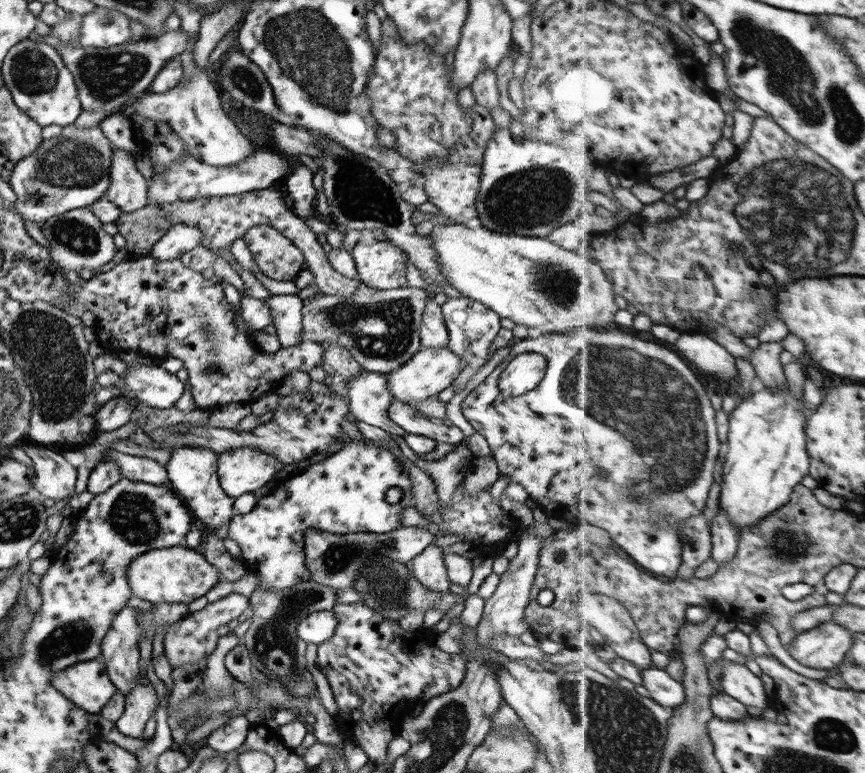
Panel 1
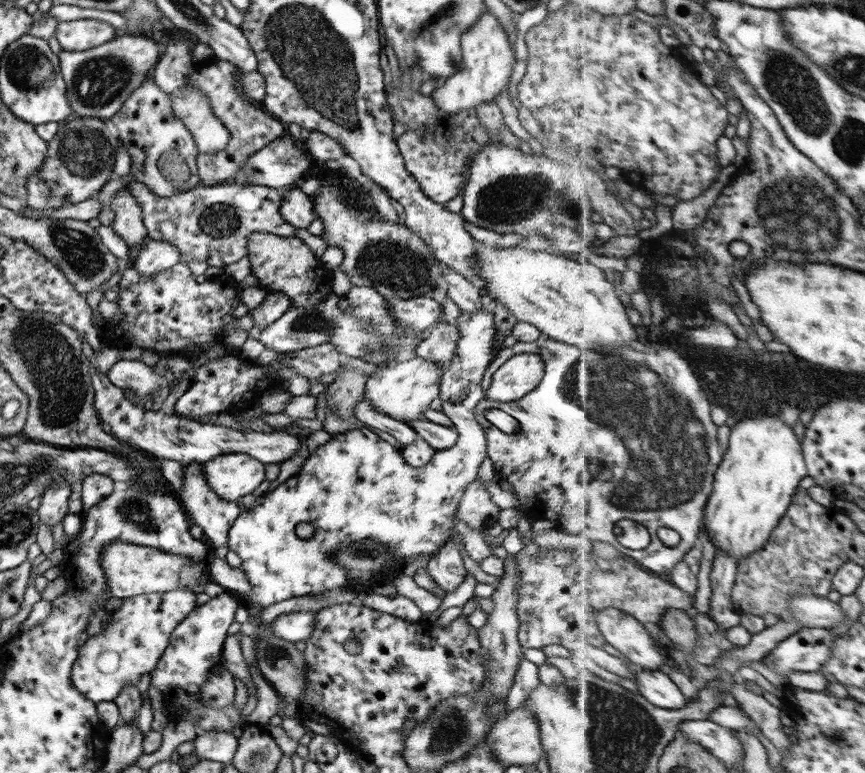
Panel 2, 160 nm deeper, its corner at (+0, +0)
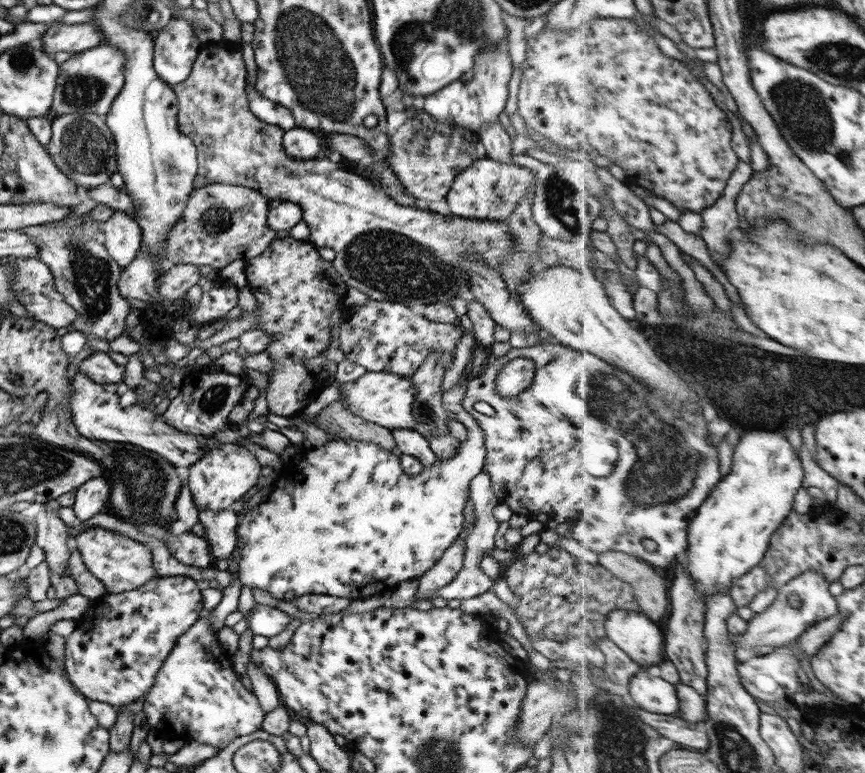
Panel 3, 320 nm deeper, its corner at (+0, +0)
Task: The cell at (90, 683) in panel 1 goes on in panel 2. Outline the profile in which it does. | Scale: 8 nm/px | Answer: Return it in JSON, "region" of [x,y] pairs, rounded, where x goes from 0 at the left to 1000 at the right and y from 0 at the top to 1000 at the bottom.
{"region":[[[200,762],[192,767],[160,768],[140,775],[140,784],[126,792],[125,806],[112,819],[103,821],[90,838],[89,854],[81,869],[83,887],[105,911],[131,907],[145,887],[156,889],[168,871],[175,872],[187,850],[202,811],[227,785],[225,766],[218,762]]]}

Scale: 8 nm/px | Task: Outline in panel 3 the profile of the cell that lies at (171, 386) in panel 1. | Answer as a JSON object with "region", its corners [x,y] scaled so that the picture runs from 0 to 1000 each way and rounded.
{"region":[[[109,454],[89,471],[89,481],[95,481],[112,497],[131,497],[142,492],[143,475],[131,468],[123,457]]]}

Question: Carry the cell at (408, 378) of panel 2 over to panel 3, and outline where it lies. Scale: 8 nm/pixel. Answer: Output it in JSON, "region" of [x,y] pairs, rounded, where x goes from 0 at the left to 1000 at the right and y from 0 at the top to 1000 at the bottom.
{"region":[[[422,480],[410,493],[394,497],[392,506],[406,536],[443,554],[451,554],[451,556],[477,555],[481,549],[475,536],[479,499],[476,499],[474,489],[475,486],[460,486],[460,484],[450,484],[449,481]]]}

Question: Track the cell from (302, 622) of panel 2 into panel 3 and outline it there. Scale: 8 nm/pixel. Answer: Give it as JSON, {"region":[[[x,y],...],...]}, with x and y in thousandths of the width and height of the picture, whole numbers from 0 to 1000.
{"region":[[[295,781],[288,789],[284,810],[287,810],[292,821],[299,820],[299,823],[306,823],[306,825],[311,827],[313,823],[323,820],[338,801],[318,785]]]}

